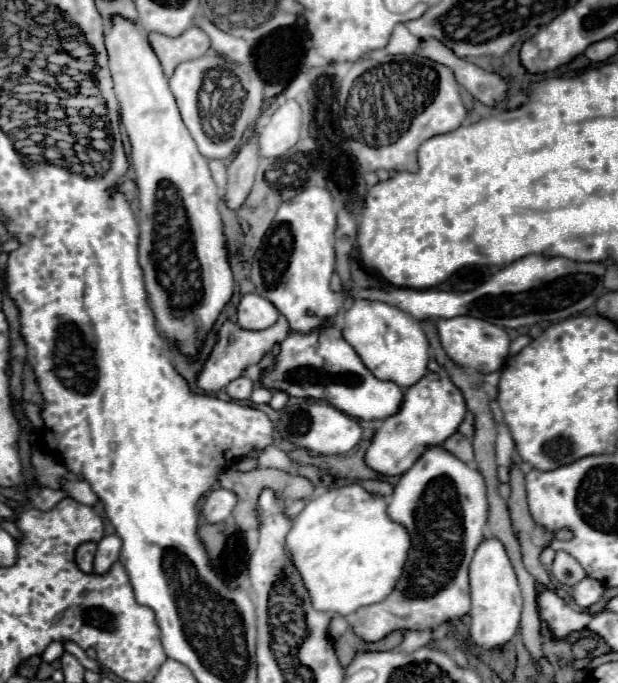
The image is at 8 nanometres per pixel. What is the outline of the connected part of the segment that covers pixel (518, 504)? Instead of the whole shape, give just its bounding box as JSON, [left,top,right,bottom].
[509,466,551,584]

